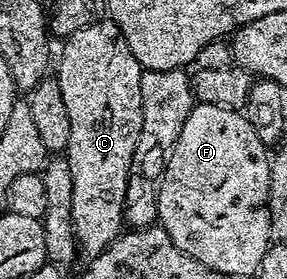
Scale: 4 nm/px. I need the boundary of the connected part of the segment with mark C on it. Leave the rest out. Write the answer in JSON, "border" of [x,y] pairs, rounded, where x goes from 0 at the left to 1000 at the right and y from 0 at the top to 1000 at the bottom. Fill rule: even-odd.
{"border":[[[359,65],[321,79],[307,93],[293,93],[293,108],[265,108],[265,122],[226,133],[216,172],[216,204],[195,215],[195,283],[209,323],[223,337],[223,380],[237,391],[237,437],[251,437],[251,480],[237,495],[237,523],[223,548],[223,566],[237,581],[237,595],[251,609],[251,767],[258,771],[258,821],[279,878],[282,900],[303,921],[341,918],[397,860],[408,860],[432,828],[432,778],[439,767],[439,685],[446,681],[446,624],[460,595],[460,552],[474,509],[488,495],[488,466],[495,462],[495,355],[488,351],[488,280],[498,247],[488,222],[474,222],[474,208],[460,194],[460,179],[446,179],[446,151],[432,151],[432,122],[418,122],[418,93],[404,93],[394,72]]]}

